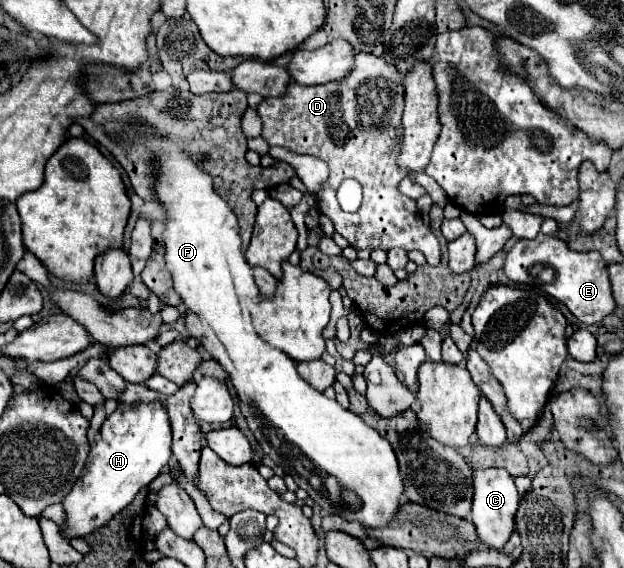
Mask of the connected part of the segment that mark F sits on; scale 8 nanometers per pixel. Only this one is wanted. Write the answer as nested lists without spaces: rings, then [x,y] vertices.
[[[148,138],[150,146],[158,156],[158,184],[156,198],[166,210],[166,264],[174,278],[174,288],[188,306],[186,330],[190,336],[198,338],[204,350],[218,360],[230,374],[232,386],[238,392],[242,414],[248,420],[252,434],[256,436],[262,452],[270,456],[286,474],[290,474],[300,488],[304,488],[310,498],[332,514],[340,514],[346,520],[360,522],[372,528],[386,526],[394,518],[396,510],[402,506],[402,476],[398,470],[396,454],[388,440],[384,440],[374,428],[364,424],[364,420],[350,410],[344,410],[336,400],[326,398],[322,392],[310,388],[296,372],[296,362],[284,352],[272,348],[264,342],[252,326],[252,316],[248,304],[258,300],[260,290],[256,290],[252,268],[242,256],[242,242],[238,236],[238,218],[228,208],[228,204],[214,192],[212,178],[202,172],[192,156],[180,152],[170,140]]]

